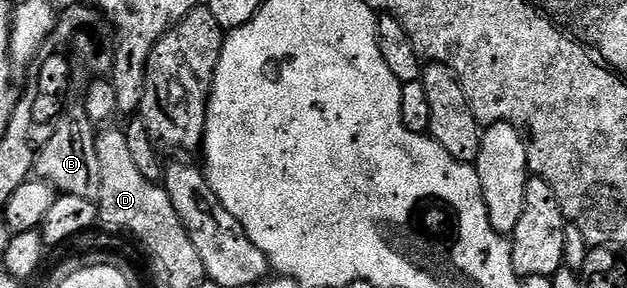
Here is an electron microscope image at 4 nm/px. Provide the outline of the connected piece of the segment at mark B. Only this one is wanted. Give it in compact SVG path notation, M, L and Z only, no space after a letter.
M83 106L65 110L58 122L53 126L46 145L36 152L35 178L43 179L52 184L57 192L86 197L93 201L100 198L102 177L98 177L98 153L96 152L96 131L90 117L84 112Z

